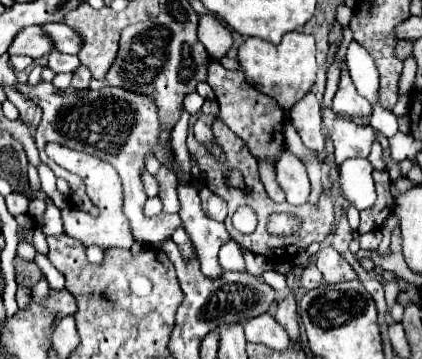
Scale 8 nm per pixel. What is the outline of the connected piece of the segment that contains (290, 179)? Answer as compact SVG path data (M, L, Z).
M285 150L283 158L279 158L277 182L285 190L289 204L299 206L299 204L307 202L311 186L309 186L309 178L307 178L305 166L289 150Z

